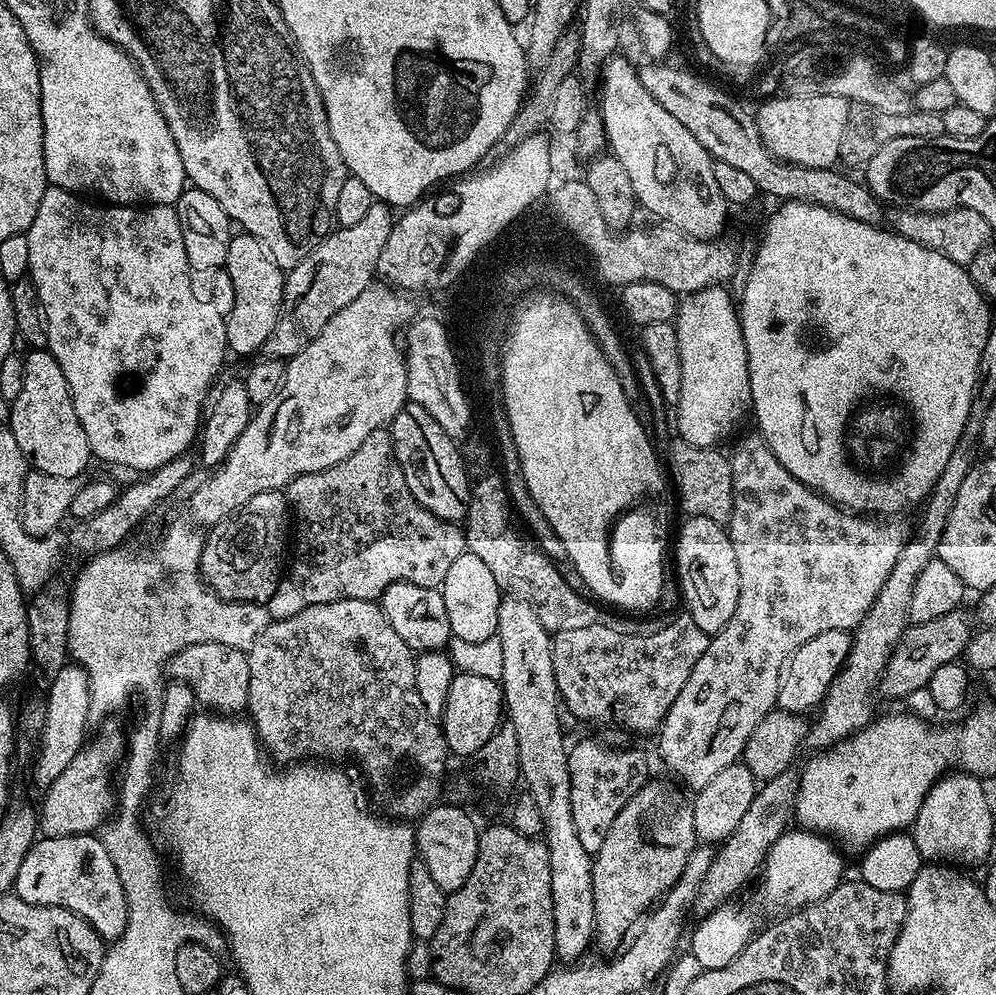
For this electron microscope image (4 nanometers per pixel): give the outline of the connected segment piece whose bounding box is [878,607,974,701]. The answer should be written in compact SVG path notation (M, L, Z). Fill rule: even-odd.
M958 607L942 618L934 618L925 624L909 623L902 638L896 643L896 649L880 675L878 692L881 697L889 696L898 701L912 694L914 690L928 687L937 669L946 663L957 662L963 657L966 646L972 638L974 620L964 613L963 607Z

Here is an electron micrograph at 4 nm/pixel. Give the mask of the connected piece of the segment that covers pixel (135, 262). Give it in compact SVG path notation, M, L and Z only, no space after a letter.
M50 186L44 191L38 214L34 214L34 222L26 235L30 242L28 276L38 290L38 298L46 314L47 351L52 353L58 366L62 366L62 374L66 374L70 398L74 402L74 414L78 414L78 422L82 422L82 430L86 430L86 442L90 442L93 457L97 461L100 459L108 464L117 464L120 468L133 468L136 474L147 474L170 462L170 458L185 455L189 451L188 447L191 444L193 447L197 443L198 433L202 427L202 409L205 407L204 395L224 364L228 343L225 305L220 305L208 296L200 297L192 285L194 273L188 265L186 246L182 242L182 230L175 207L166 204L109 206L104 202L81 198L77 193L68 192L65 188Z

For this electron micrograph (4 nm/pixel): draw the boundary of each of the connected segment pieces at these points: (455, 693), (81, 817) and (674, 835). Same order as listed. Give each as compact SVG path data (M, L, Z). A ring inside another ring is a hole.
M457 672L450 682L450 694L446 694L444 715L438 720L449 753L453 757L472 757L475 752L482 750L485 742L490 742L504 715L504 689L500 687L499 680L481 678L479 674Z
M116 718L105 719L99 728L100 733L74 754L70 766L43 793L44 809L39 809L38 817L39 831L44 836L92 834L113 815L118 804L114 777L126 756L126 732L120 729Z
M649 782L636 791L634 798L630 798L626 806L622 806L618 818L614 818L614 826L610 826L610 834L606 834L606 842L602 842L602 850L598 850L592 856L596 915L594 944L597 949L601 948L599 949L601 953L615 953L625 943L626 937L633 931L637 921L649 909L659 904L678 882L678 878L682 878L682 870L686 870L686 862L696 847L698 841L692 825L692 805L688 802L680 804L679 794L674 792L670 785Z

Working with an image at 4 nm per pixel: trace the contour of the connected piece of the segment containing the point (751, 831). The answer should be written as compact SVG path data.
M791 767L757 787L754 802L750 802L746 815L739 820L738 826L734 826L734 834L727 836L715 849L710 870L706 870L706 878L702 878L702 886L696 895L695 911L707 914L729 903L735 897L732 895L739 888L746 887L748 879L752 875L755 877L763 869L768 851L774 846L774 842L778 842L780 836L789 831L793 823L799 785L797 769Z

